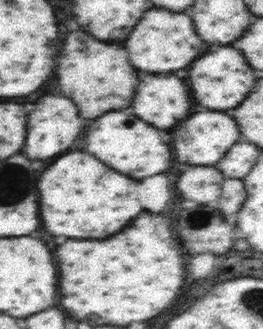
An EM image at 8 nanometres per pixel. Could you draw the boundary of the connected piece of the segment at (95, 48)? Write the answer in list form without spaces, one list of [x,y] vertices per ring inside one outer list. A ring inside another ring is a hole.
[[[84,30],[70,32],[56,58],[56,76],[60,92],[76,102],[82,118],[98,118],[110,110],[122,110],[132,106],[132,94],[140,84],[138,70],[132,68],[128,52],[122,44],[106,44]]]

